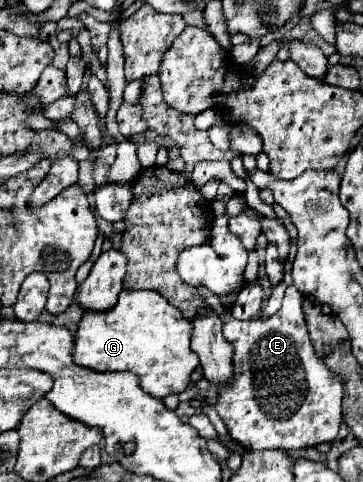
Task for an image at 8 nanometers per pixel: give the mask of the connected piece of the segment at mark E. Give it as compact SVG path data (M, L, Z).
M288 286L282 308L266 320L240 322L232 318L232 306L224 308L223 334L234 346L234 384L218 390L216 412L228 428L228 434L246 450L296 450L332 442L342 424L342 380L316 356L310 334L306 344L306 322L302 314L302 294Z

